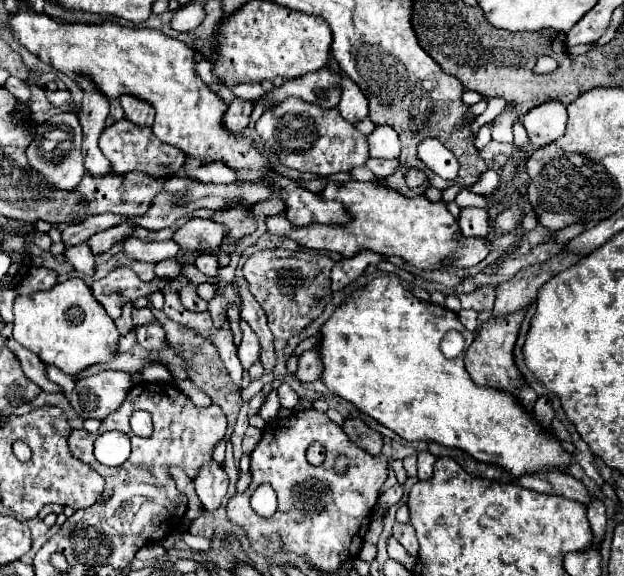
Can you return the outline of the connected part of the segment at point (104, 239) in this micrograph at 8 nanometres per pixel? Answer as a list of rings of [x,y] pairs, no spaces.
[[[123,222],[121,226],[113,226],[109,230],[97,232],[95,236],[91,236],[91,242],[89,242],[93,254],[99,254],[99,252],[111,248],[115,242],[129,238],[135,230],[137,230],[137,226],[129,226],[129,222]]]

